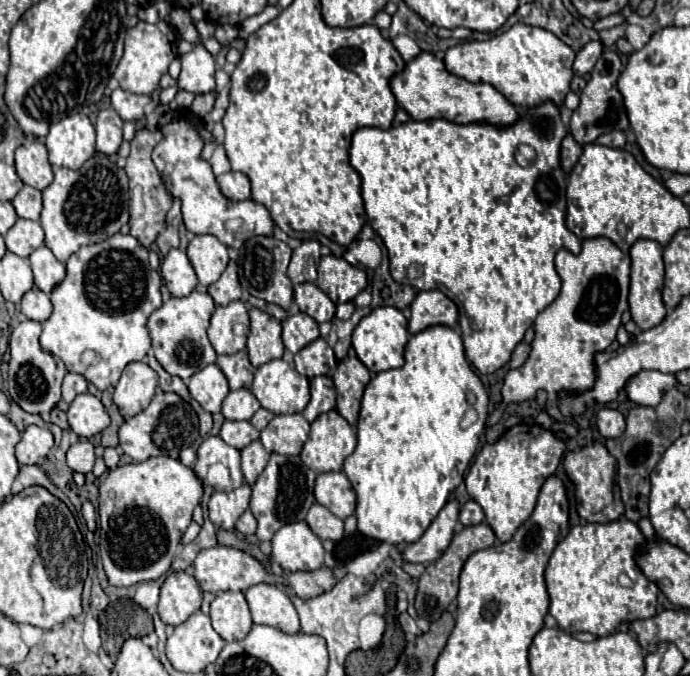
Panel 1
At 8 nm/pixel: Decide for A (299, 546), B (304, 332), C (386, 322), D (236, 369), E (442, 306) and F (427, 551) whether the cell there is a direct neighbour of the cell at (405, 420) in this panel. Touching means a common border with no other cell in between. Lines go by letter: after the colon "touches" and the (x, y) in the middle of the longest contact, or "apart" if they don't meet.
A: apart
B: apart
C: touches (403, 359)
D: apart
E: touches (433, 326)
F: touches (429, 524)

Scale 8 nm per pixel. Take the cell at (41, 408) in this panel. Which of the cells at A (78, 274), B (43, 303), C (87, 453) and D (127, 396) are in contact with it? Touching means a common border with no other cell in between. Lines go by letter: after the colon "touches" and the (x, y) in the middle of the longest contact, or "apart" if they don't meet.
A: touches (50, 352)
B: touches (32, 320)
C: apart
D: apart

